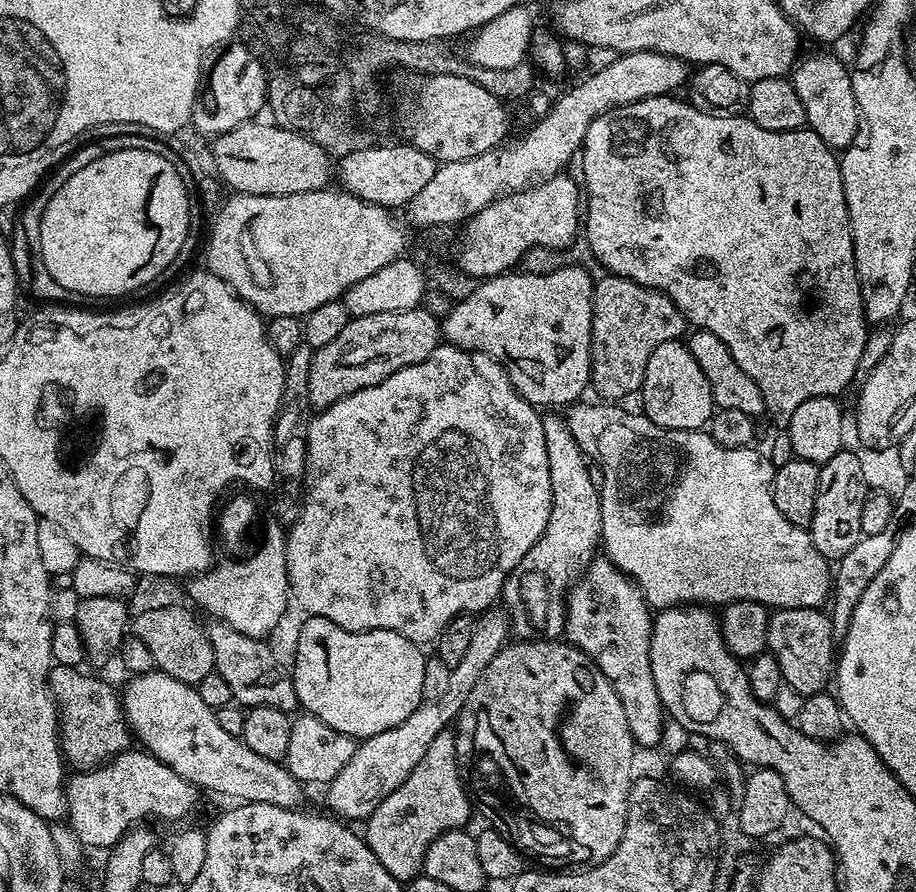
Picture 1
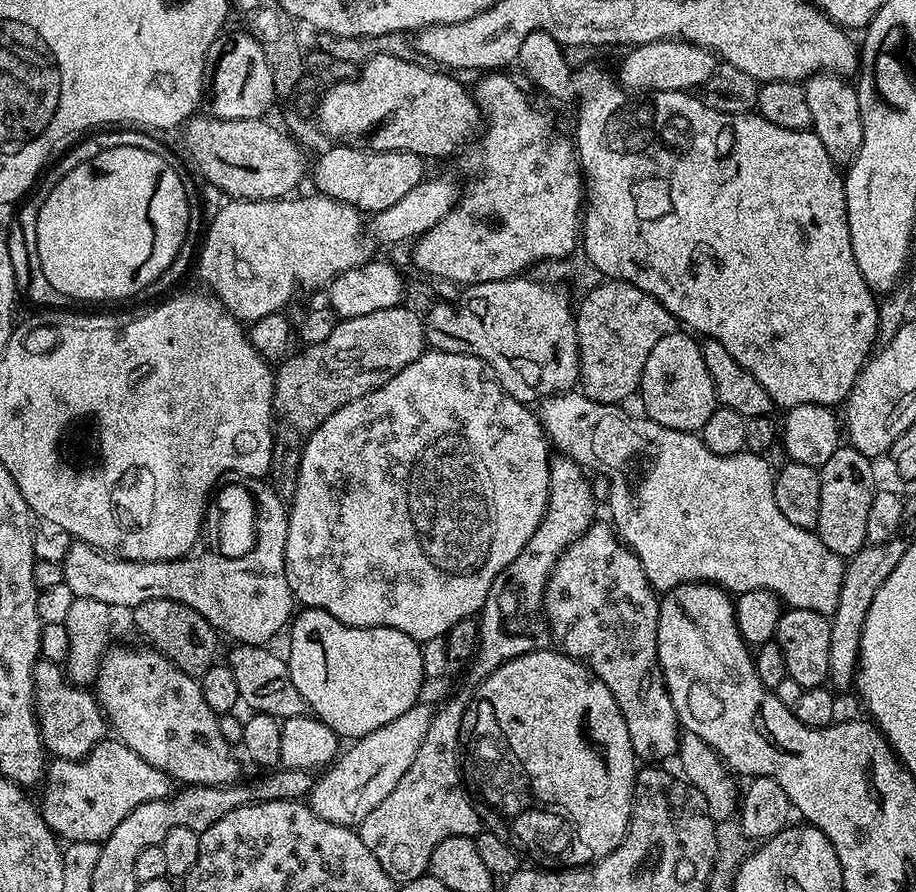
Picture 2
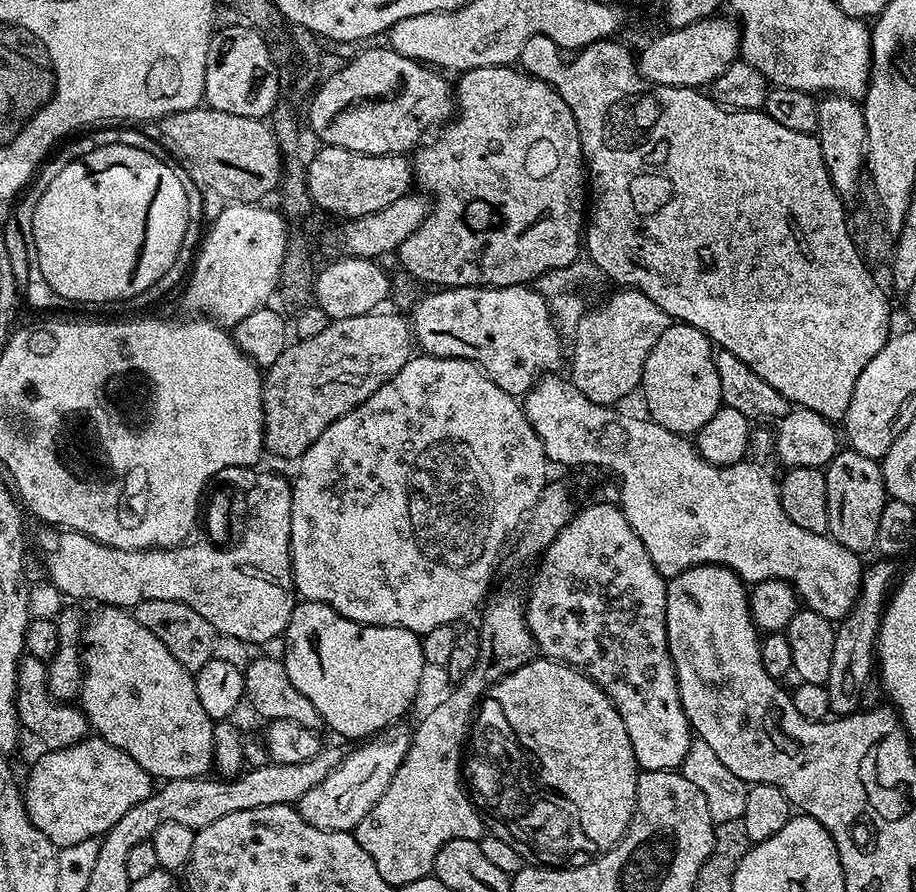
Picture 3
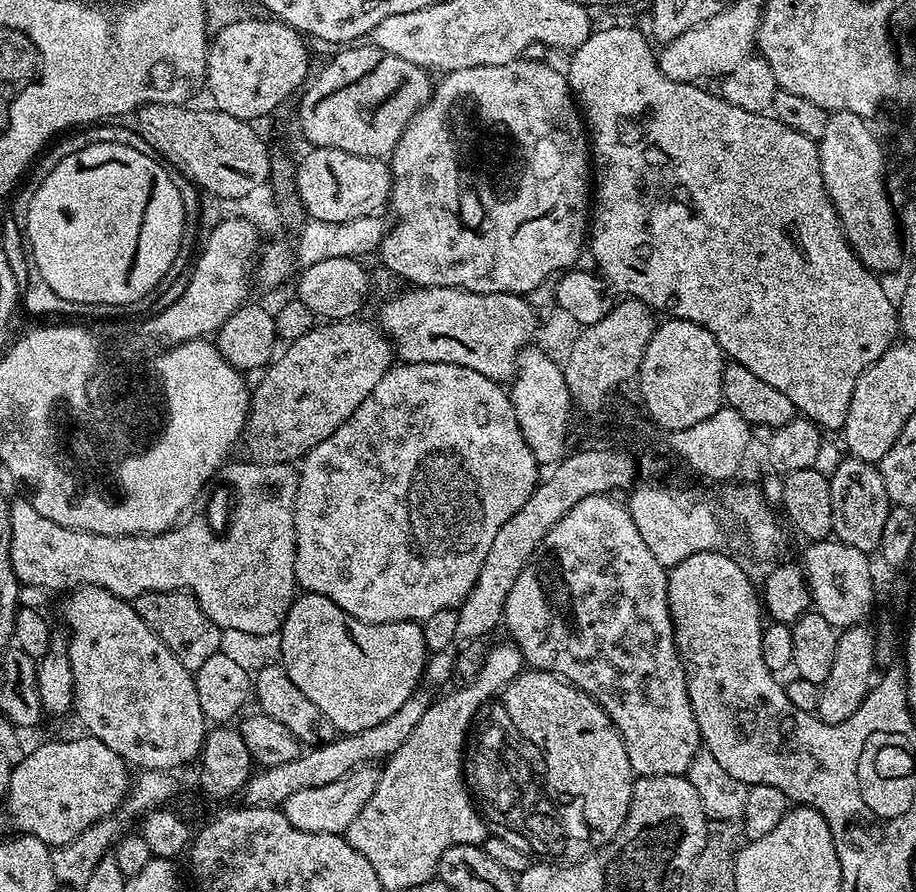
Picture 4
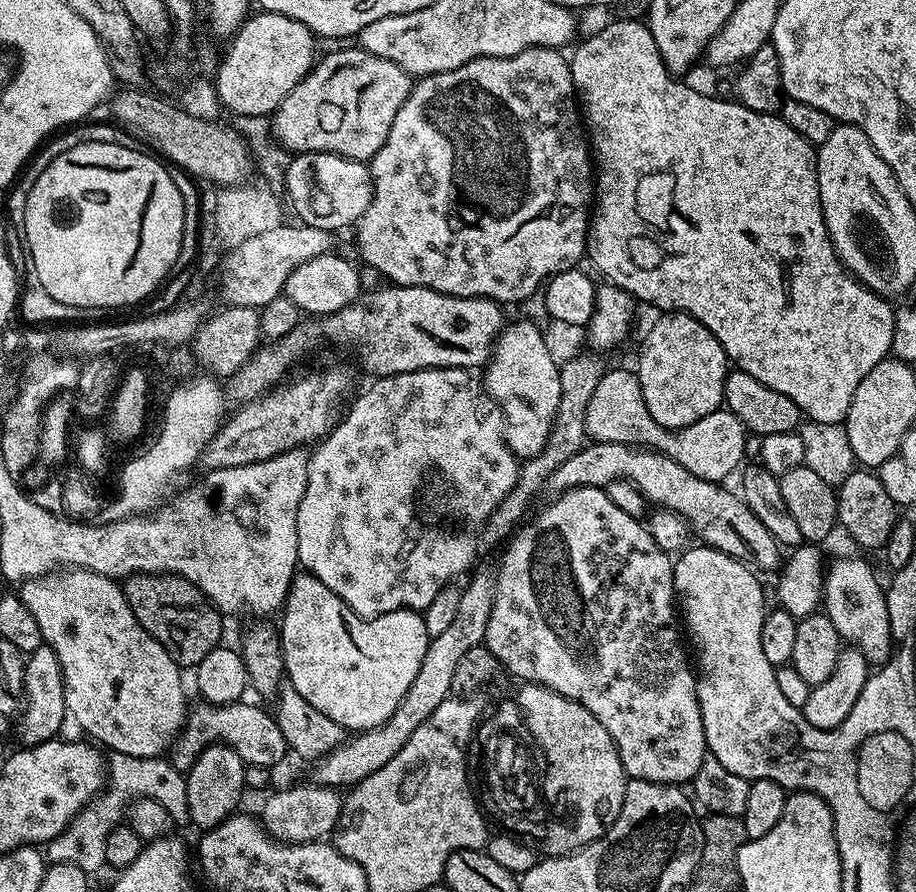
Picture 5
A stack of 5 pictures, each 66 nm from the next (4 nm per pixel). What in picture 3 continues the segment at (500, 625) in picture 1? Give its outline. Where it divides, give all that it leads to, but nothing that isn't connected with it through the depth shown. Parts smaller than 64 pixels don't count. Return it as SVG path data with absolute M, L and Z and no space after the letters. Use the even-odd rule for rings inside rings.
M388 730L367 742L361 743L352 753L345 755L337 768L314 790L302 794L298 811L310 826L318 826L318 830L334 830L335 832L352 832L374 810L374 802L386 794L386 786L390 786L390 778L398 770L402 758L406 758L409 733Z

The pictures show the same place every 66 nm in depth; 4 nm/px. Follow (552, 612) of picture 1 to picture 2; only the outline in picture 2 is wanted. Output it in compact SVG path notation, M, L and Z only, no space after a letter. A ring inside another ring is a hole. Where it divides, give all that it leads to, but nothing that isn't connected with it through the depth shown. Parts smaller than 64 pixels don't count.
M556 454L549 459L548 505L542 522L518 558L514 558L514 562L510 562L510 566L506 566L506 570L494 578L490 594L486 594L486 602L478 613L480 642L476 658L466 672L469 685L481 684L507 660L537 652L552 644L552 632L543 613L548 576L563 552L597 519L596 496L592 493L592 484L588 481L587 474L580 469L581 461L576 458L571 460L568 456L571 455Z

